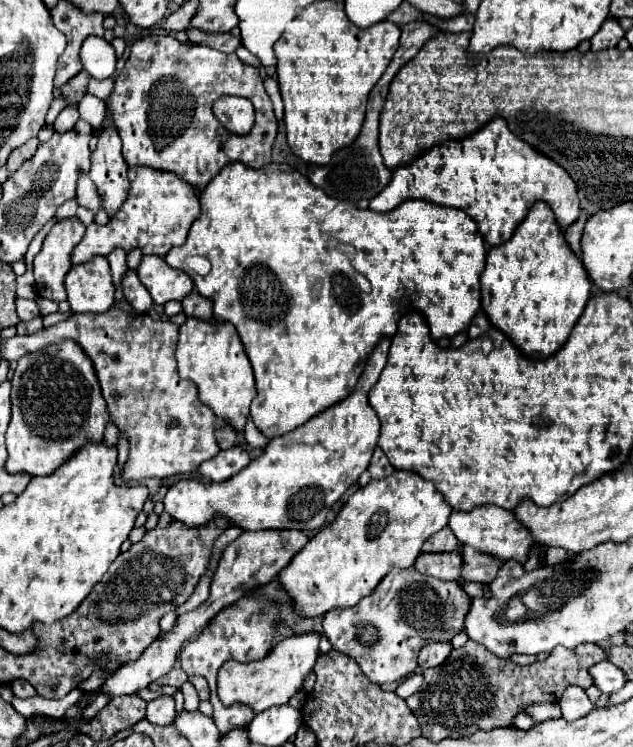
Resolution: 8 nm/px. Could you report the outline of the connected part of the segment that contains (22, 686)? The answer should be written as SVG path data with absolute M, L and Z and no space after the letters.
M16 679L10 684L15 697L28 698L36 695L35 688L24 679Z

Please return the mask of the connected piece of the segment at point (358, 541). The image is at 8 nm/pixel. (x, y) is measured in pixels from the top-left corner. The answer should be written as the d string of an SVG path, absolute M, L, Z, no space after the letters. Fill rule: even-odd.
M395 471L385 479L359 487L335 521L309 539L291 563L279 571L277 579L291 597L295 615L319 617L331 609L355 607L375 591L379 579L391 569L411 567L425 539L447 525L451 511L431 481L409 471Z

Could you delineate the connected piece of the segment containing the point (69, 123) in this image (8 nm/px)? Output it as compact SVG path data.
M65 107L65 109L59 113L59 117L55 119L53 129L55 129L57 133L65 133L67 129L73 129L73 127L75 127L75 121L77 121L77 119L79 119L77 107Z

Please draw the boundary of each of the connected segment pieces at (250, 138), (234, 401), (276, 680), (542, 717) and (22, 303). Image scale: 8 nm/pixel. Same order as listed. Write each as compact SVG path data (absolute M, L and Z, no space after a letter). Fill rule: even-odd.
M149 35L131 45L131 55L107 99L107 119L93 129L93 135L111 123L123 141L123 159L129 167L143 165L175 173L197 191L203 191L219 169L233 161L251 169L269 165L277 135L277 119L259 69L245 65L235 53L183 45L171 35ZM223 95L245 97L253 103L255 125L247 135L227 133L213 115L213 103Z
M187 319L179 329L179 343L177 343L177 363L179 363L179 377L189 379L199 389L199 399L203 405L209 405L211 411L227 421L235 431L243 431L249 405L257 393L251 363L243 351L241 339L237 337L231 323L215 323L215 321L199 321Z
M307 633L277 643L269 651L269 655L261 661L251 661L251 663L227 661L219 669L219 677L217 677L219 699L227 707L235 703L249 705L255 713L261 713L273 705L285 705L291 699L291 695L295 695L297 689L303 685L307 673L313 671L317 655L319 655L319 635Z
M537 703L537 705L527 707L525 713L529 713L529 715L535 719L535 723L541 723L541 721L547 721L547 719L561 717L559 703Z
M17 297L17 299L15 299L15 307L17 307L17 315L19 315L21 321L31 321L33 317L39 315L39 307L37 307L37 303L31 301L31 299L21 299L21 297Z

